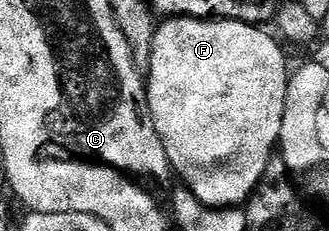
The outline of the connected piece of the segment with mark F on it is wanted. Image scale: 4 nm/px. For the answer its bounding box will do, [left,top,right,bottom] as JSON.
[146,17,290,210]

